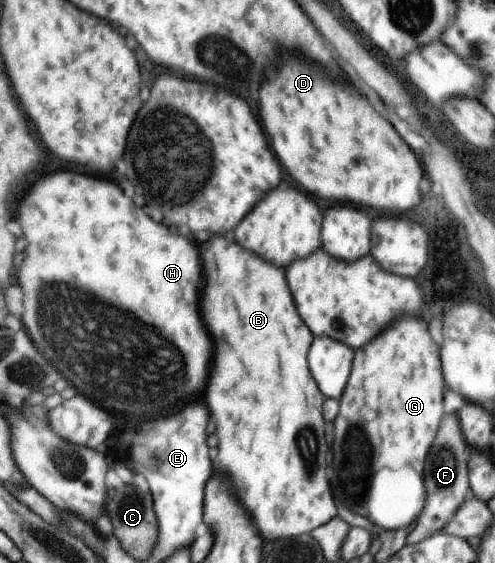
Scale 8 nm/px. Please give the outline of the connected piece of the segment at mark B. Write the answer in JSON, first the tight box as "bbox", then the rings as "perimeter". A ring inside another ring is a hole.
{"bbox":[198,234,336,544],"perimeter":[[[210,234],[210,238],[200,244],[198,252],[204,274],[198,304],[202,310],[202,322],[206,322],[214,342],[210,382],[206,384],[206,402],[210,402],[210,410],[214,410],[214,428],[218,436],[218,456],[214,456],[212,466],[234,470],[238,490],[242,490],[242,502],[246,502],[250,514],[258,518],[262,538],[266,538],[268,544],[278,538],[310,533],[336,516],[331,488],[328,488],[324,476],[328,450],[324,442],[324,420],[320,414],[324,398],[306,364],[306,350],[312,342],[312,334],[296,314],[282,268],[264,262],[234,242],[224,242],[224,236],[220,234]]]}

